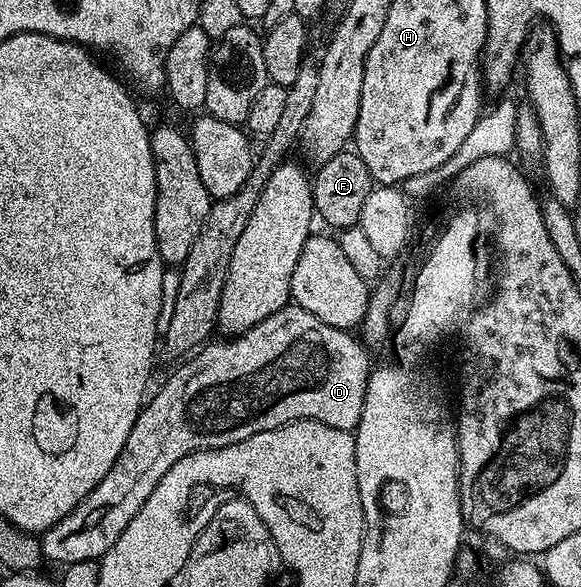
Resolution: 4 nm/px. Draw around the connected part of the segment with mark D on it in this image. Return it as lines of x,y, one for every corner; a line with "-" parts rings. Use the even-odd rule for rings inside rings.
289,303
282,311
274,311
274,315
262,319
262,323
224,340
228,342
213,340
191,359
177,364
180,366
165,379
164,386
156,394
153,392
147,398
138,419
134,419
126,447
122,447
118,459
114,459
114,467
106,471
106,479
102,479
102,483
98,483
98,487
94,487
94,491
90,491
90,495
70,511
70,515
44,530
40,546
45,558
49,562
57,561
60,567
83,561
99,562
106,551
118,543
118,535
126,531
130,519
142,511
142,503
146,503
150,491
162,483
162,475
166,475
166,471
186,455
242,443
242,439
250,439
250,435
281,429
292,421
317,421
335,429
355,430
366,403
370,364
369,350
352,336
351,332
322,323
322,319
310,315
310,311
301,305

